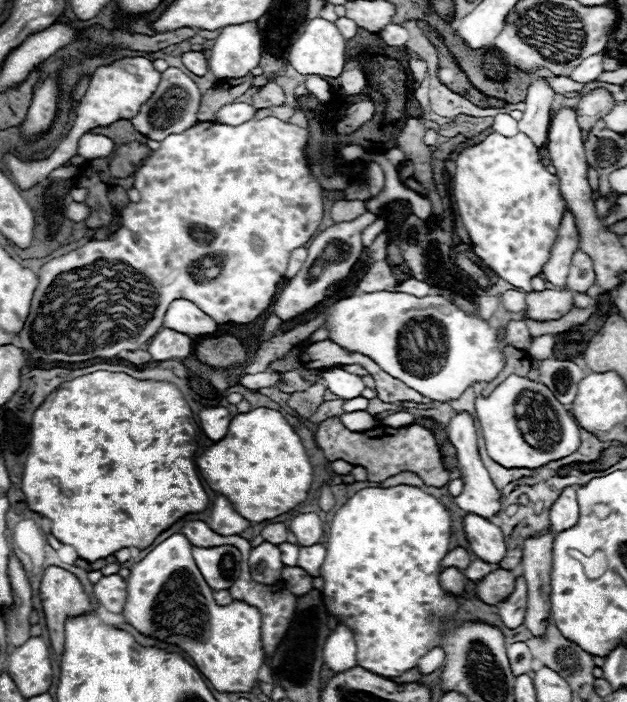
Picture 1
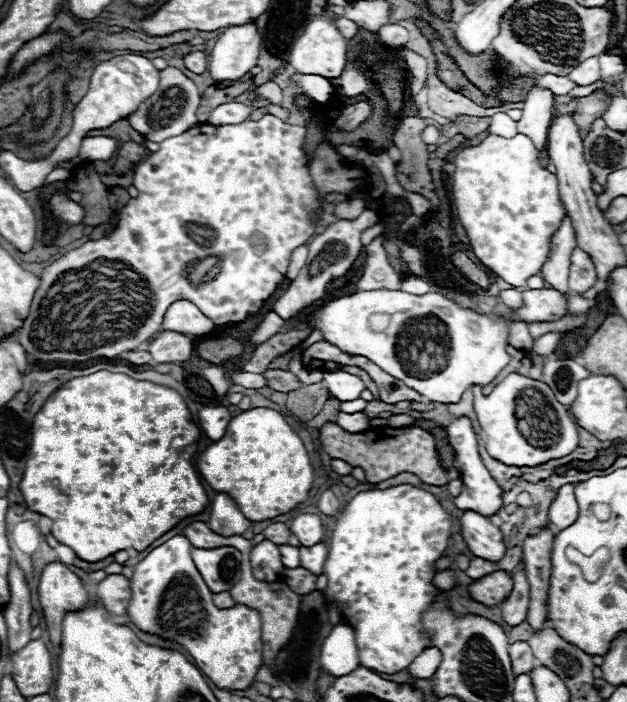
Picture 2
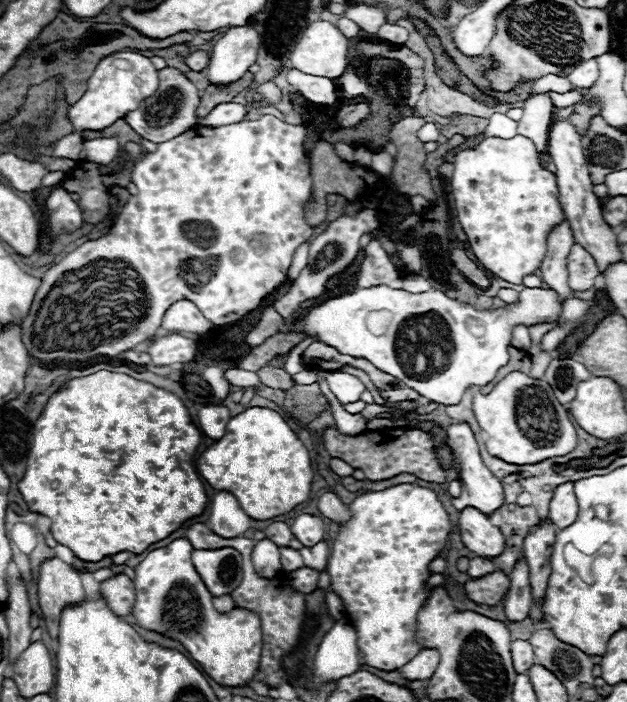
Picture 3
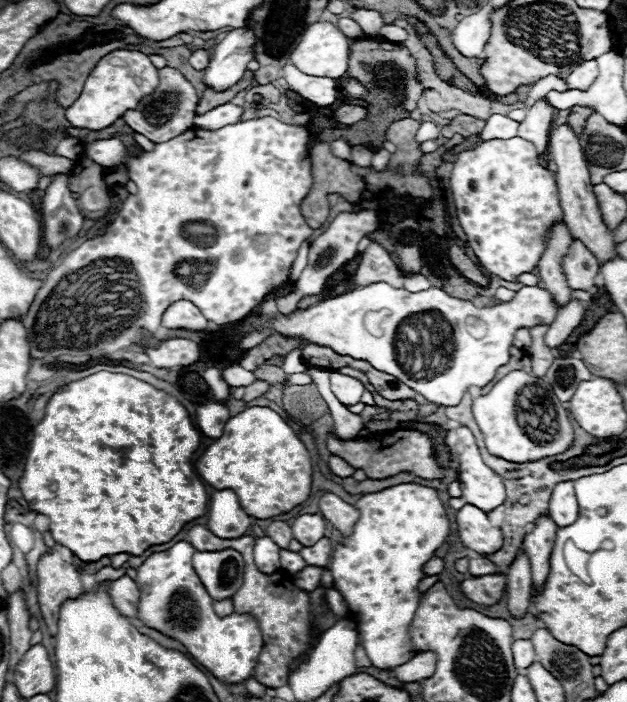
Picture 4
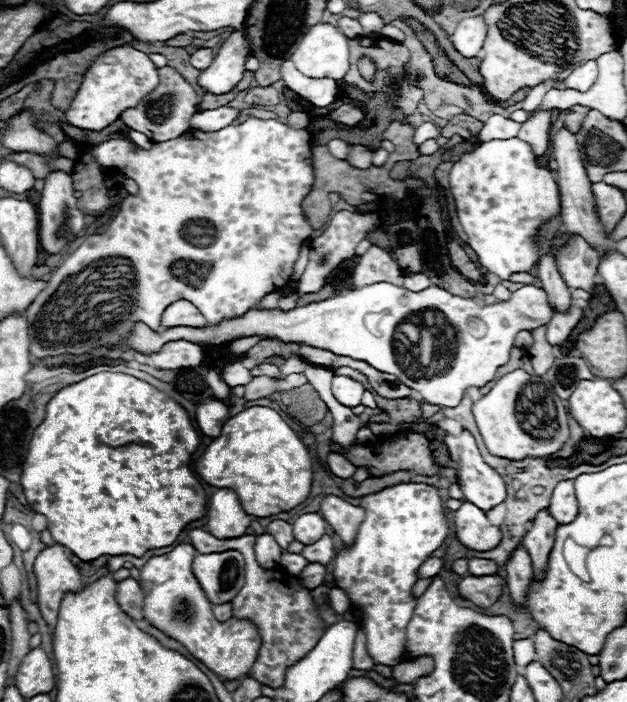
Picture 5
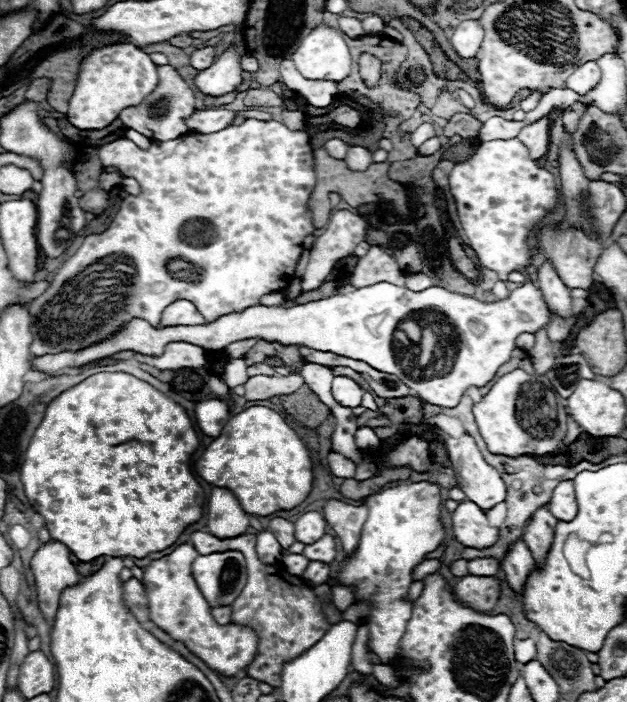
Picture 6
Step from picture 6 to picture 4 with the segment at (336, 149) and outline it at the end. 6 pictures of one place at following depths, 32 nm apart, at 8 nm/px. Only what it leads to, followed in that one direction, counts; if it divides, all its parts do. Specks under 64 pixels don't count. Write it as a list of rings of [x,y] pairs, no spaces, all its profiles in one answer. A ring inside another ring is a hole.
[[[336,140],[330,144],[332,146],[332,152],[338,156],[338,158],[344,158],[344,160],[352,160],[352,146],[346,144],[344,140]]]

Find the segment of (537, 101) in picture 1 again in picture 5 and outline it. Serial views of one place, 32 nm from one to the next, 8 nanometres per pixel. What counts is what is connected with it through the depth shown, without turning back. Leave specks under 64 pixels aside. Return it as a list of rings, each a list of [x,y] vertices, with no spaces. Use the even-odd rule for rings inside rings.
[[[540,110],[526,122],[522,122],[518,138],[524,138],[524,142],[532,142],[534,154],[542,156],[550,146],[550,124],[552,124],[552,110]]]

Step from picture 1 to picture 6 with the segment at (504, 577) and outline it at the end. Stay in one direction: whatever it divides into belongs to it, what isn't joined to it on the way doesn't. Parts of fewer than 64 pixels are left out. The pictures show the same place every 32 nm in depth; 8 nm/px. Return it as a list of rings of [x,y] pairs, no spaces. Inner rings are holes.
[[[464,576],[458,584],[456,584],[456,598],[462,602],[468,602],[472,608],[476,608],[478,612],[488,612],[492,610],[492,606],[496,604],[500,596],[500,580],[494,576]]]

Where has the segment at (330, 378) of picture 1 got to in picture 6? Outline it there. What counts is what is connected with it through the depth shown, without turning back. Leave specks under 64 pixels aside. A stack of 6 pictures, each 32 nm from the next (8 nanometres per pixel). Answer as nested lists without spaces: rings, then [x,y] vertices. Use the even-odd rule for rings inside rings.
[[[334,376],[334,380],[332,380],[332,396],[334,396],[334,400],[338,404],[348,406],[348,408],[356,408],[356,406],[360,406],[362,394],[364,394],[364,390],[352,378]]]

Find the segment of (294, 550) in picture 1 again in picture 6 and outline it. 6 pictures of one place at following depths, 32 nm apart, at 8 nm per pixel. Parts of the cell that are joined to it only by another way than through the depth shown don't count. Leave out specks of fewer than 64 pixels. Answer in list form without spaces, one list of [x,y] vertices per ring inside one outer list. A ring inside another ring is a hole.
[[[284,552],[282,554],[282,558],[280,558],[280,562],[286,566],[286,570],[292,574],[292,576],[300,576],[304,570],[306,570],[306,566],[308,566],[308,558],[304,558],[302,554],[288,554],[288,552]]]

